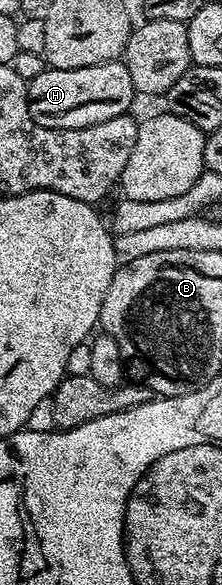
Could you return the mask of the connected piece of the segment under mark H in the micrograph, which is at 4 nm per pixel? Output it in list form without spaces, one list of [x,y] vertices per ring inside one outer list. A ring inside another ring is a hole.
[[[122,60],[101,63],[93,67],[77,67],[76,69],[52,69],[44,67],[37,79],[27,82],[27,102],[29,115],[41,127],[50,129],[80,129],[97,123],[105,123],[105,119],[117,119],[117,115],[128,112],[131,104],[137,100],[133,87],[133,79],[129,79],[129,71]]]

